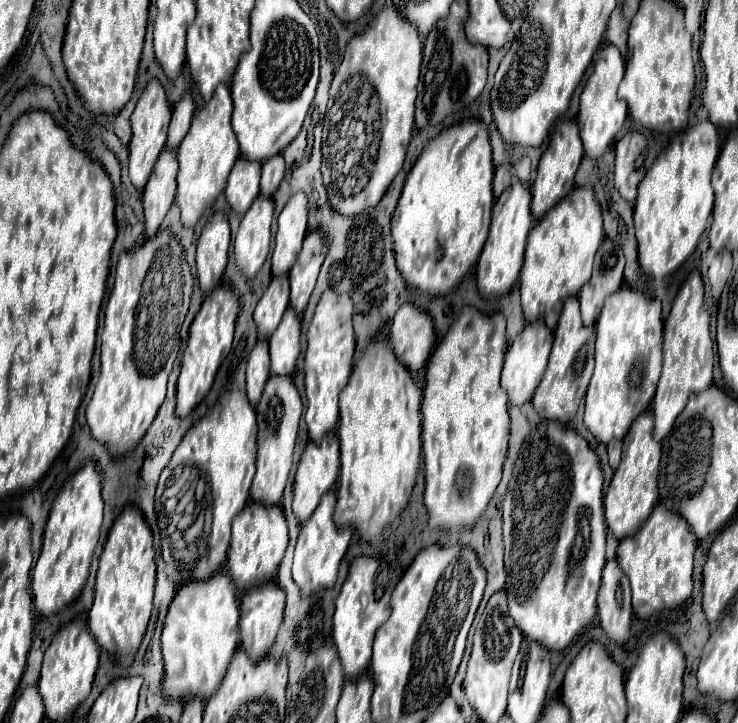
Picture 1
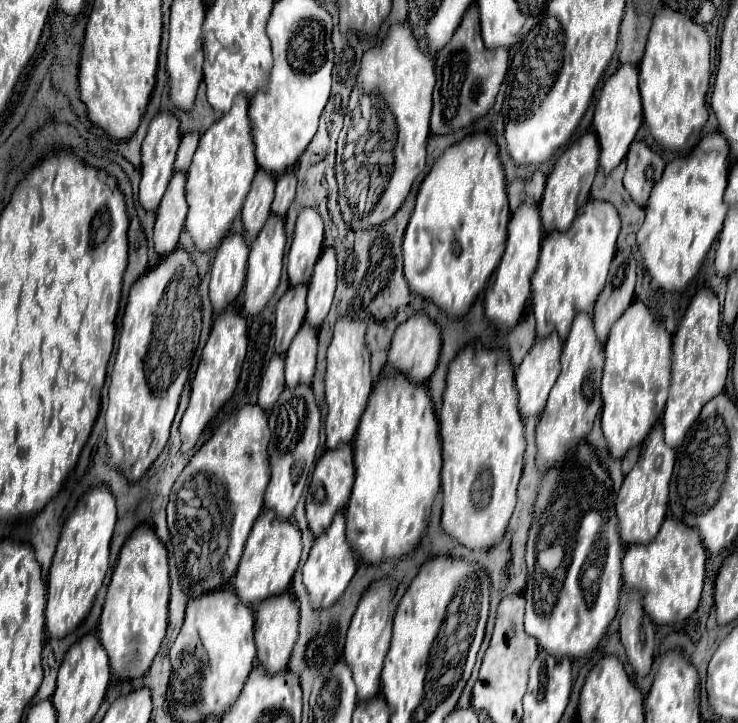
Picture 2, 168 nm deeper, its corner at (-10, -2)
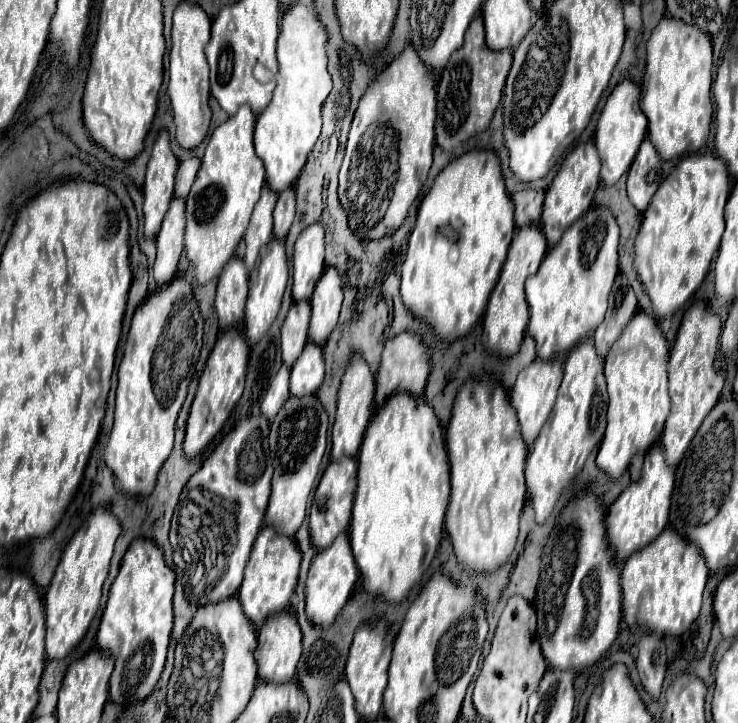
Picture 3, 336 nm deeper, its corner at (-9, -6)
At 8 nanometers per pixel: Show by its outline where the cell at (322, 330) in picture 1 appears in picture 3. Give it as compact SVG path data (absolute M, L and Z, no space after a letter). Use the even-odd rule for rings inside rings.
M354 356L342 376L342 384L338 392L338 412L332 426L332 458L334 460L340 460L342 456L352 458L358 454L366 426L372 418L372 400L374 400L374 374L360 356Z

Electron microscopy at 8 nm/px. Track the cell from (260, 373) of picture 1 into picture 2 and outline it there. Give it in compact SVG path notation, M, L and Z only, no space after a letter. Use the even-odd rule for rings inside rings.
M275 354L261 378L261 388L259 388L259 406L263 410L269 410L275 400L279 398L281 390L285 388L285 378L283 378L283 356Z

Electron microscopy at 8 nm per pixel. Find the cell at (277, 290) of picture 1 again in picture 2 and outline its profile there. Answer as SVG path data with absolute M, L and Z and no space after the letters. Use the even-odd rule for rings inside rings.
M291 286L275 306L275 352L285 354L305 318L307 286Z

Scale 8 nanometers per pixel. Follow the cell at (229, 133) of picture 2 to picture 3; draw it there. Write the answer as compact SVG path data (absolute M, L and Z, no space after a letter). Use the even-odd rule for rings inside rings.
M242 106L238 114L212 132L198 178L186 200L186 256L194 266L194 276L200 286L220 278L226 262L234 258L266 184L264 164L254 150L254 126L256 116L250 106Z

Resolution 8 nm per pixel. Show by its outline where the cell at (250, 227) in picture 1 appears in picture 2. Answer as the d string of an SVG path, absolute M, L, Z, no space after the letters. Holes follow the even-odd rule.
M271 214L261 228L259 236L251 244L249 260L247 260L247 282L245 282L245 304L243 310L247 314L259 314L269 298L273 296L275 288L279 286L281 278L281 268L283 268L283 254L285 254L285 228L283 228L283 218L277 214Z

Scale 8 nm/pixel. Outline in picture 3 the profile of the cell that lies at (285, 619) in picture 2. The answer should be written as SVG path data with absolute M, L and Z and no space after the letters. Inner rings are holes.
M288 610L282 614L274 614L268 618L258 632L258 648L256 648L256 662L258 662L258 676L260 680L284 684L290 682L296 674L296 664L302 654L302 630L296 622L296 616Z

